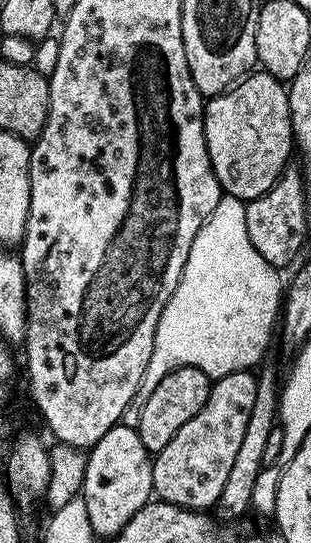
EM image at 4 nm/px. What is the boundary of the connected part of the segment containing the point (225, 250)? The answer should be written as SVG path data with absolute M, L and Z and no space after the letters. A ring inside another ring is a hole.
M223 193L216 208L212 208L212 216L208 216L200 232L196 232L192 248L188 248L184 272L168 304L164 304L164 312L160 312L148 368L144 368L144 376L140 380L136 396L130 406L124 408L121 425L137 427L138 413L144 408L148 396L152 396L156 384L160 384L160 380L164 380L170 370L191 366L200 368L200 372L204 372L212 380L217 380L232 372L250 370L254 365L257 367L263 361L261 358L265 356L270 341L273 338L275 341L276 327L280 322L280 311L284 303L284 282L278 279L278 274L279 267L268 264L268 260L264 260L264 256L256 252L252 240L248 240L246 203L241 198Z

